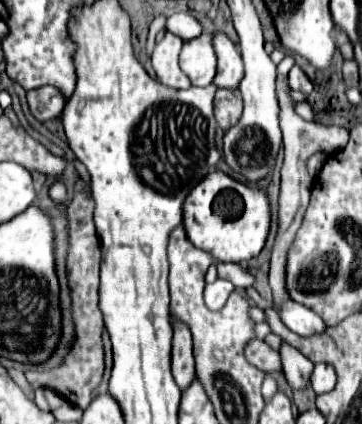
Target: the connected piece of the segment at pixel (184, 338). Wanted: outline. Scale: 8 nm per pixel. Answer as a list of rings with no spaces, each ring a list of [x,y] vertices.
[[[173,323],[173,377],[183,389],[195,379],[195,361],[191,353],[191,331],[185,323]]]

